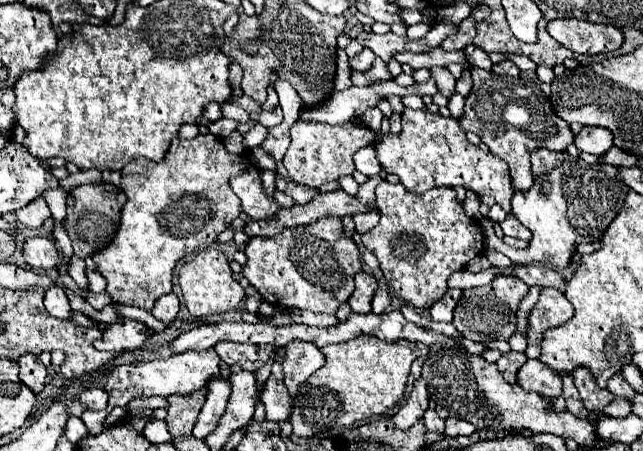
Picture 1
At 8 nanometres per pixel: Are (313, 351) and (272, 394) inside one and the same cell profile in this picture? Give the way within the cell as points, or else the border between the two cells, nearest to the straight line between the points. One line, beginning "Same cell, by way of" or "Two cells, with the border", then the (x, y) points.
Two cells, with the border (283, 348), (284, 360), (282, 360), (282, 370), (284, 373), (284, 384), (285, 387), (287, 387), (287, 389), (289, 390), (290, 396), (293, 399)

